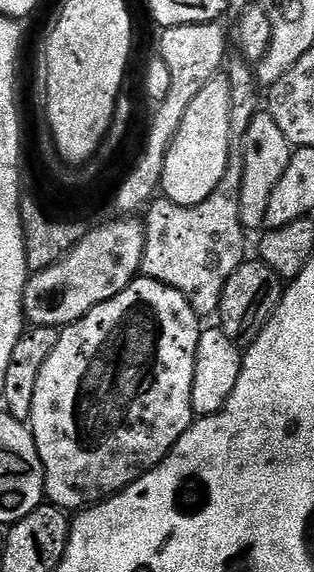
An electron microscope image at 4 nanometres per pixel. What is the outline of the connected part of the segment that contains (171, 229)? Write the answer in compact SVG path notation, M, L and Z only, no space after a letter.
M241 56L231 57L225 63L224 76L228 80L228 96L232 96L232 104L228 168L224 168L220 184L216 184L208 200L195 206L178 206L166 197L158 196L144 210L146 239L141 273L160 284L168 284L168 288L176 288L200 316L217 315L228 276L232 276L247 257L248 234L242 229L240 220L240 184L244 182L242 137L248 132L248 124L252 124L252 116L259 113L260 83L255 67Z

